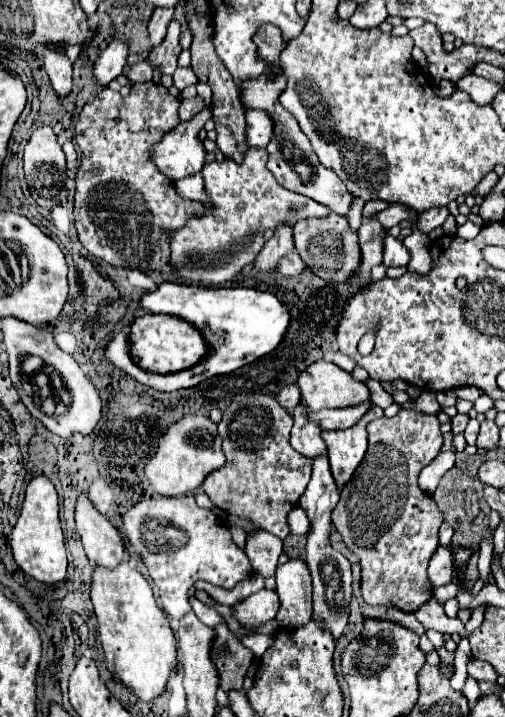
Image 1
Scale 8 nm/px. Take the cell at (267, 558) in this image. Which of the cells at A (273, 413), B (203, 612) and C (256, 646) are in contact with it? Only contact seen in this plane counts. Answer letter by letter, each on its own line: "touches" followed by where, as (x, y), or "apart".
A: touches (270, 533)
B: apart
C: apart

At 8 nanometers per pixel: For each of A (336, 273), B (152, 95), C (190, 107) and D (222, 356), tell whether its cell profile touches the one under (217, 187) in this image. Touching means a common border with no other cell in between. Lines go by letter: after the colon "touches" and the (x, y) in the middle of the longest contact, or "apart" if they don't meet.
A: touches (310, 217)
B: touches (179, 228)
C: apart
D: touches (194, 284)

